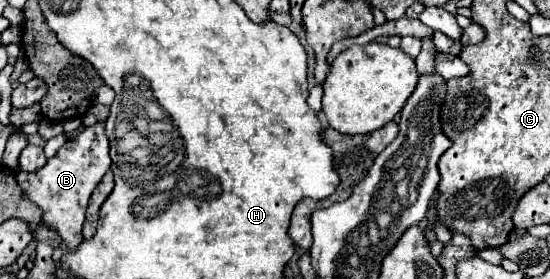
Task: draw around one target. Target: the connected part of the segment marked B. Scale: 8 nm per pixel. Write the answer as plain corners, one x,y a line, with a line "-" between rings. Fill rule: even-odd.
96,122
90,128
84,128
78,136
70,138
56,156
52,156
44,168
36,172
18,172
18,184
24,194
42,208
44,224
58,230
66,248
72,252
76,244
82,242
82,224
86,214
86,204
92,190
100,184
102,176
108,172
112,160
108,154
108,138
104,132
104,124

